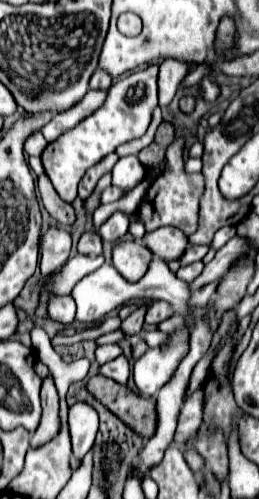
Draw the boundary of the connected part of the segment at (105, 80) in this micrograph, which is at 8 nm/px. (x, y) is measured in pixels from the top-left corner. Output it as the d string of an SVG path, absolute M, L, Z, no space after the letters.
M96 70L90 78L90 90L106 90L112 84L112 78L104 70Z

